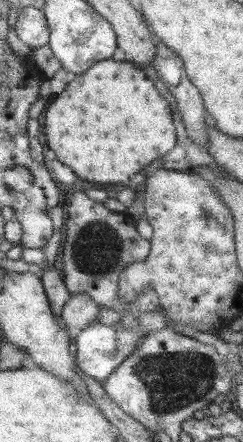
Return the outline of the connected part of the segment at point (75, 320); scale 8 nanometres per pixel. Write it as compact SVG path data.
M86 293L71 296L62 312L67 329L75 338L83 329L96 323L98 315L100 315L99 304Z

